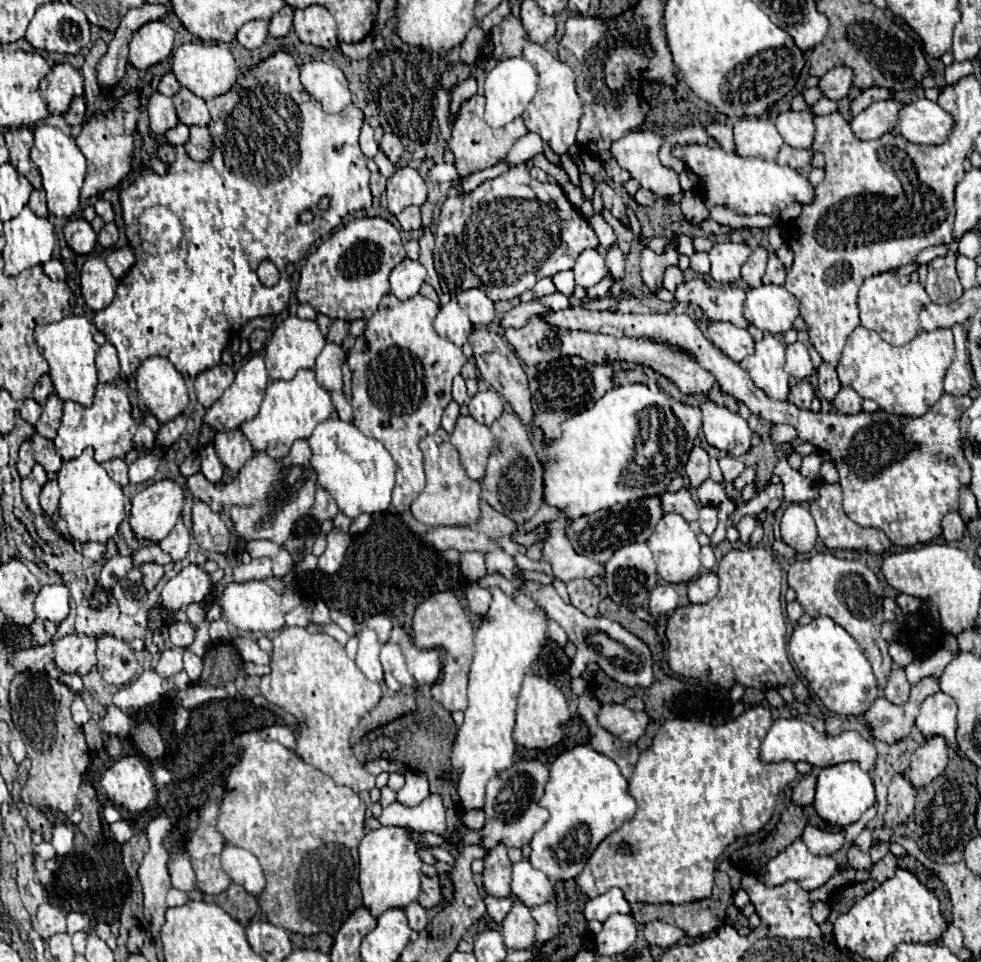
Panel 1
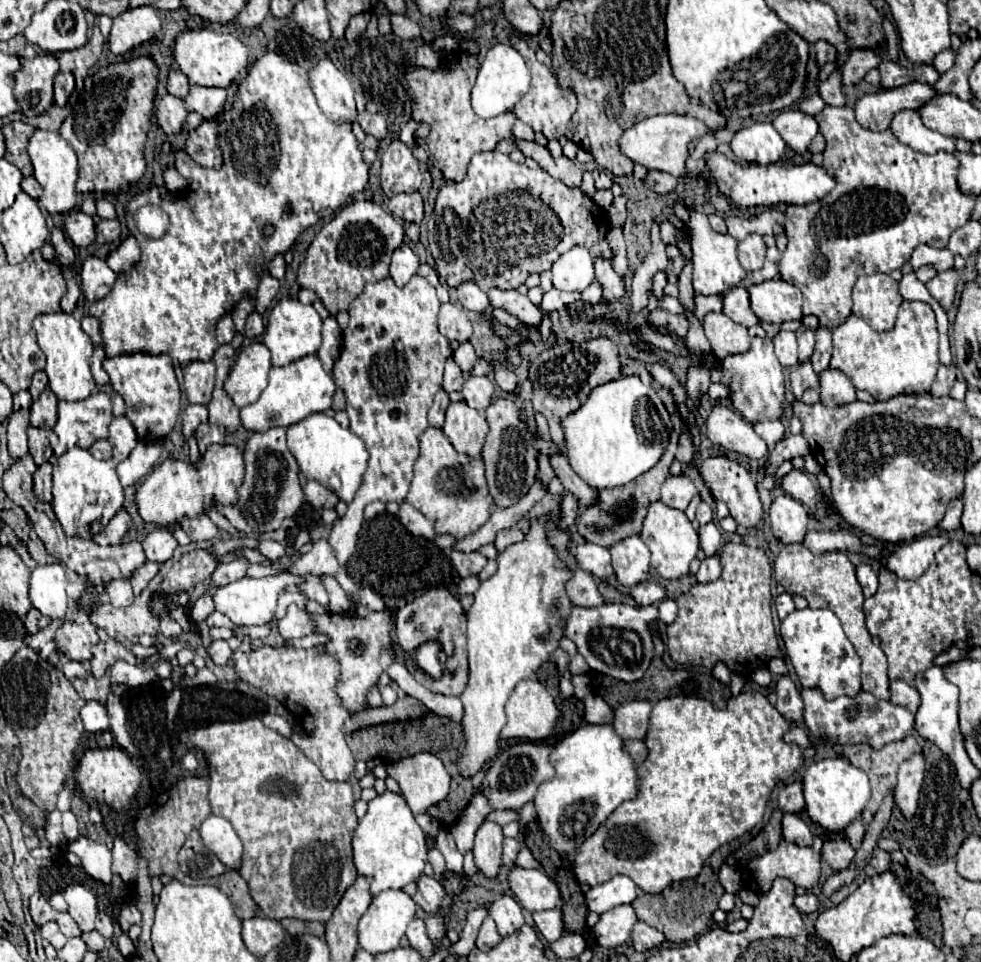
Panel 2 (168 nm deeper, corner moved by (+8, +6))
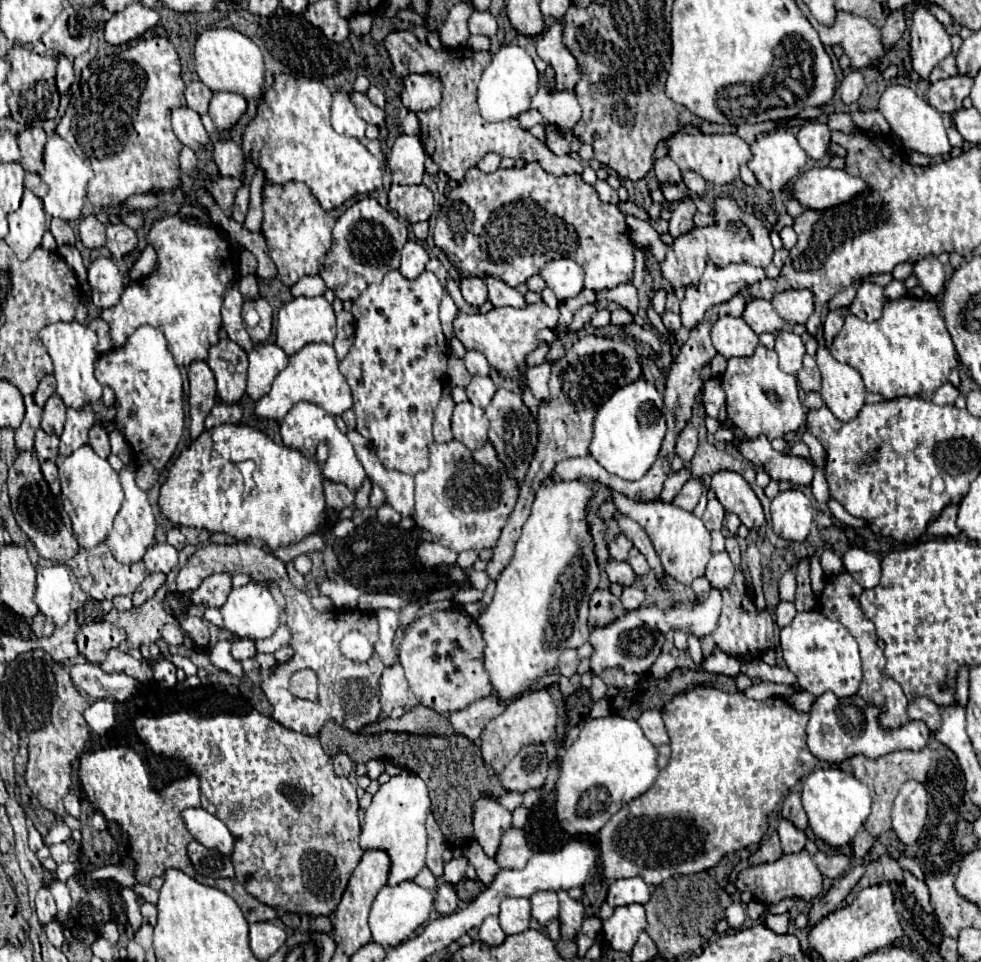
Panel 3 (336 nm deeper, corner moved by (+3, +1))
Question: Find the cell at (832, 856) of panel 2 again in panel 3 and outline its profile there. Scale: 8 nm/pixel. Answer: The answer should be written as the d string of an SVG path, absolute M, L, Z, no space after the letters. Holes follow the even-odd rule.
M817 852L815 856L813 856L813 860L815 860L815 864L819 866L819 870L821 870L821 874L823 876L829 876L829 878L839 878L839 876L843 876L845 872L847 872L847 868L849 868L849 858L845 856L845 854L833 854L833 856L827 856L827 854L823 854L823 852Z

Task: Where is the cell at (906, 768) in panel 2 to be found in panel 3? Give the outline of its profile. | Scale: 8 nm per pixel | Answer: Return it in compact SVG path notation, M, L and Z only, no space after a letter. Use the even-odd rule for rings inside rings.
M917 780L901 786L893 804L893 830L901 842L913 844L927 820L927 788Z

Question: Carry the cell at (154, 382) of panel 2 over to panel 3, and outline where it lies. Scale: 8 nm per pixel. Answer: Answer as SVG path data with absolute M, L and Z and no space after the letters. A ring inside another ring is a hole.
M141 326L119 350L99 356L95 364L95 376L101 384L111 386L115 392L115 426L123 430L129 446L133 448L137 486L141 490L149 490L173 456L183 434L185 414L180 367L167 350L163 334L153 326Z

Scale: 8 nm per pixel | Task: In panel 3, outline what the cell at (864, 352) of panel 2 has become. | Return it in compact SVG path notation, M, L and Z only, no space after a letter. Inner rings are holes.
M915 296L891 300L885 306L883 316L877 322L865 322L853 314L845 316L845 326L837 334L837 338L829 350L837 362L849 364L851 368L855 368L861 374L867 392L881 394L887 400L899 398L899 396L931 400L935 390L947 382L949 370L957 366L955 346L953 346L953 340L945 328L945 322L941 320L941 312L939 312L937 302L935 300L919 300Z

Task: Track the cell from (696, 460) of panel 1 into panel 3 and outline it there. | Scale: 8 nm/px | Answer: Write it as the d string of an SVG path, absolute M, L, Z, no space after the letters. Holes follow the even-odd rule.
M689 422L689 424L683 428L683 432L679 434L679 438L677 438L675 452L677 452L677 456L679 456L681 460L689 462L689 460L693 458L695 450L697 450L697 430L695 430L693 424Z

